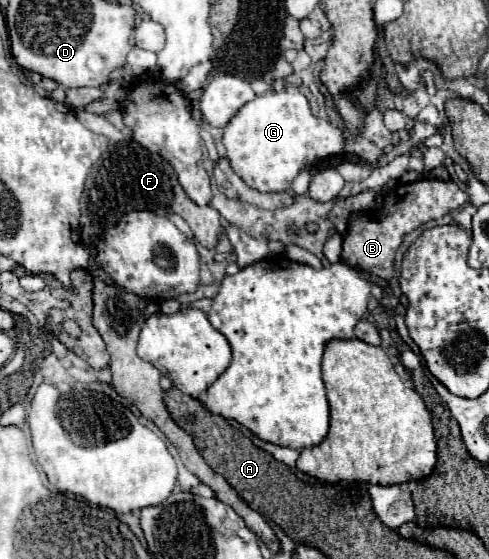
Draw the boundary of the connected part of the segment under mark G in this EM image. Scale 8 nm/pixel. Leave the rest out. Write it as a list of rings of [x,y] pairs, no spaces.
[[[275,80],[265,94],[247,102],[231,118],[225,126],[223,144],[231,168],[247,186],[259,192],[283,192],[305,166],[345,152],[343,132],[327,120],[315,118],[309,100],[299,92],[299,86],[285,80]]]

